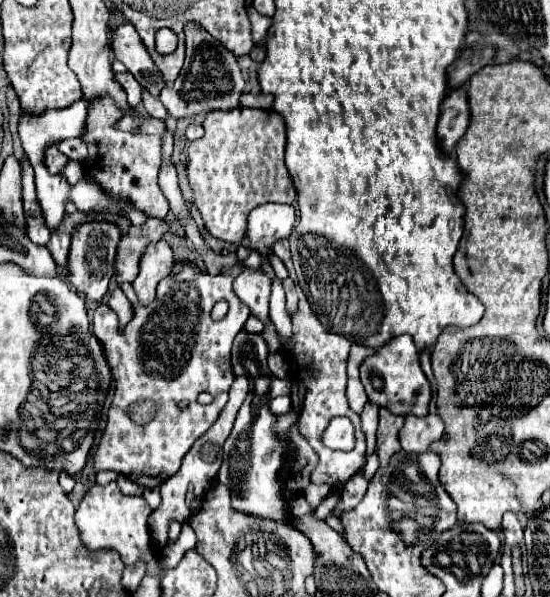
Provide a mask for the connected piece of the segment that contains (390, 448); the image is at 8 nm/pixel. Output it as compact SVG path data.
M380 407L380 423L378 423L378 457L380 457L380 465L386 465L388 459L400 451L400 441L398 441L398 431L404 423L402 415L390 415L390 411L386 411L386 407Z

